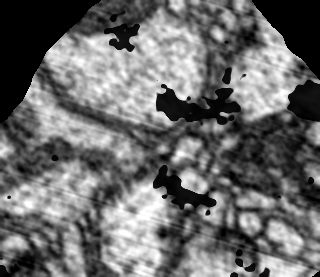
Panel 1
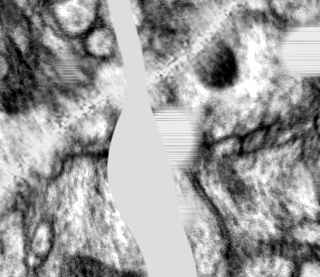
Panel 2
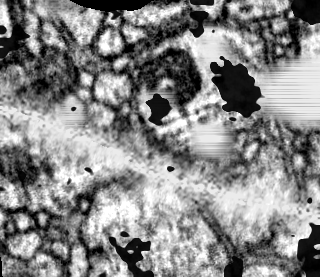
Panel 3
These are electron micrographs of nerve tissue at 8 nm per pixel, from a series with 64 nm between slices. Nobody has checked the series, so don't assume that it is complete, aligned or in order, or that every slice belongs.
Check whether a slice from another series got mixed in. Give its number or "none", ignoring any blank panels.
none

